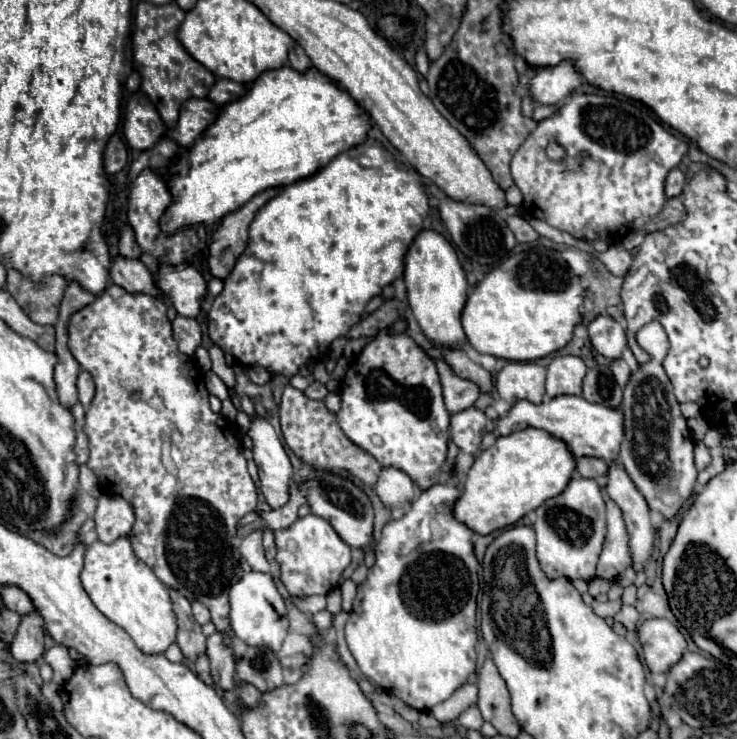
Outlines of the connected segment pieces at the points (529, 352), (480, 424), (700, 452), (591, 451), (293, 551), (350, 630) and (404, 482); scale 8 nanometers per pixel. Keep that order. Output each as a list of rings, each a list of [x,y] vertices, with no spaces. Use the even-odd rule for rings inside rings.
[[[534,246],[530,252],[512,254],[502,260],[502,266],[492,268],[468,294],[466,306],[462,310],[462,328],[474,350],[480,354],[492,354],[496,358],[530,362],[544,358],[568,344],[574,326],[580,324],[580,302],[582,302],[582,282],[568,268],[560,252],[544,246]]]
[[[470,406],[458,414],[452,414],[452,418],[450,418],[452,440],[458,444],[460,450],[470,452],[470,454],[478,450],[480,440],[486,434],[486,428],[488,428],[486,414],[474,406]]]
[[[695,445],[694,459],[697,470],[704,470],[711,462],[710,450],[706,445]]]
[[[556,396],[556,398],[546,398],[540,404],[518,400],[504,418],[498,418],[494,422],[492,434],[506,436],[524,428],[546,430],[554,438],[562,440],[574,458],[596,456],[596,458],[604,458],[606,462],[614,462],[618,458],[618,450],[622,442],[622,412],[610,410],[602,404],[590,404],[582,396]]]
[[[314,514],[298,518],[292,526],[284,530],[276,530],[276,560],[280,564],[280,580],[294,598],[312,596],[312,594],[328,594],[336,588],[338,578],[346,566],[350,566],[350,546],[336,534],[336,530]]]
[[[456,468],[446,482],[422,490],[402,518],[390,520],[382,528],[382,536],[374,546],[376,562],[358,586],[352,616],[346,622],[346,642],[360,672],[416,710],[432,710],[438,702],[450,698],[476,668],[478,560],[472,548],[474,532],[452,516],[452,506],[460,496],[458,474]]]
[[[392,466],[382,468],[380,478],[376,482],[376,492],[388,508],[400,502],[412,502],[416,498],[412,478],[406,472]]]

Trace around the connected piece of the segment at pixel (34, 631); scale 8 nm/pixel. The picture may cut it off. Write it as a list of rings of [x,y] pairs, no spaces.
[[[38,610],[24,614],[10,644],[10,652],[18,662],[38,662],[44,654],[44,618]]]

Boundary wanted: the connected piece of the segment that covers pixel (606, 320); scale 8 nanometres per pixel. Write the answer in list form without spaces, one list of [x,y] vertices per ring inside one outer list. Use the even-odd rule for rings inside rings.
[[[606,314],[596,316],[588,324],[588,336],[594,350],[610,360],[618,360],[622,350],[626,348],[626,334],[622,324]]]

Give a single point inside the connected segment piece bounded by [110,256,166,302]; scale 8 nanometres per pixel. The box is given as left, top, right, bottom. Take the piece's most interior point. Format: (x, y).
(132, 275)

